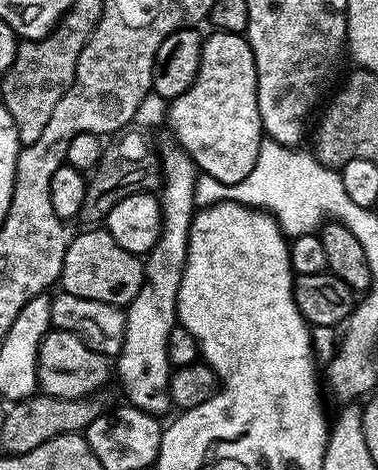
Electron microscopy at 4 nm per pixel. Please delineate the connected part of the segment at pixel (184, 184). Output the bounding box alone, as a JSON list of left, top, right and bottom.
[115,142,197,417]

